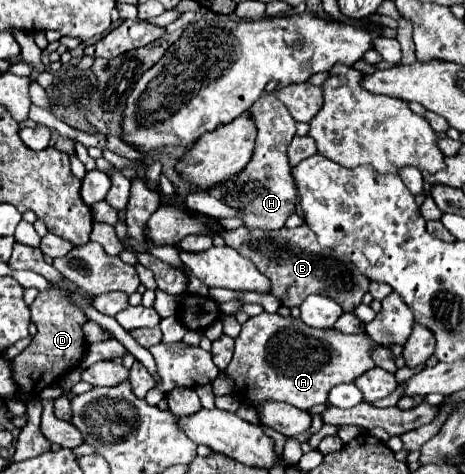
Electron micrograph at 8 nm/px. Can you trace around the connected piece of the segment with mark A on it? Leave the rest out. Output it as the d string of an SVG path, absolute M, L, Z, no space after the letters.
M263 312L243 324L241 334L235 338L235 354L227 368L227 374L235 380L235 394L241 396L241 402L257 406L265 400L281 400L301 410L309 410L311 406L325 404L327 394L333 386L341 382L353 382L375 368L375 362L371 360L371 352L375 348L377 344L367 334L343 334L335 328L317 330L309 328L299 318L283 318L279 314Z

